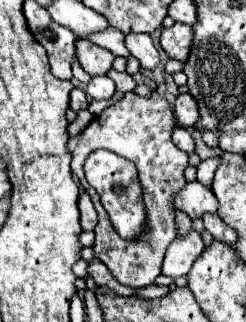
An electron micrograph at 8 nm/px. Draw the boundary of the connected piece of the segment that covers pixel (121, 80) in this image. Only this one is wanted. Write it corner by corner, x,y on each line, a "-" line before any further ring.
111,70
107,76
117,84
117,90
121,90
123,94
125,94
125,92
129,92
129,90
133,90
133,88
137,86
137,84
135,84
135,80
133,80
133,76
129,76
127,72

